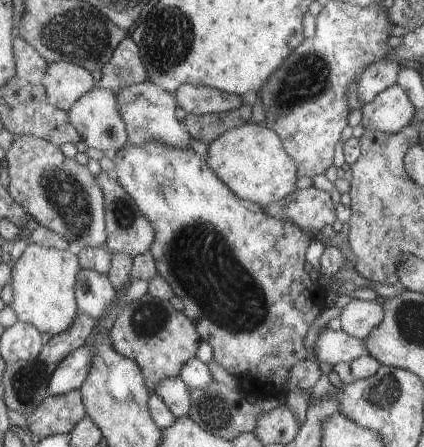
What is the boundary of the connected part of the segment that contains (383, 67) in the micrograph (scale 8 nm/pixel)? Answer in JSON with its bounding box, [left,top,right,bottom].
[357,59,399,103]

